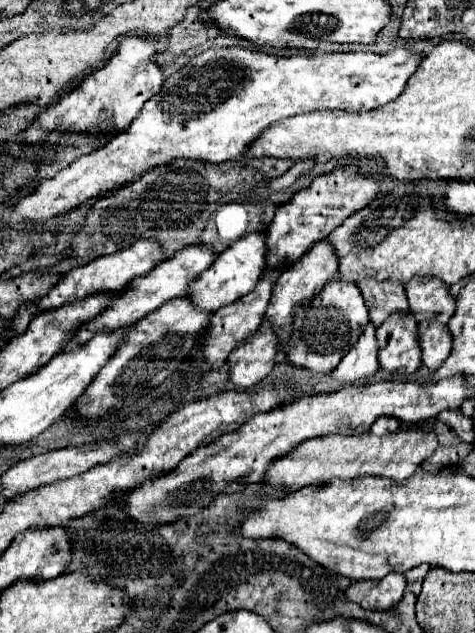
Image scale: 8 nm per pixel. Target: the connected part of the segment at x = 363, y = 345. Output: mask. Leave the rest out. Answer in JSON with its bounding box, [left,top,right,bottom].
[333,322,379,384]

